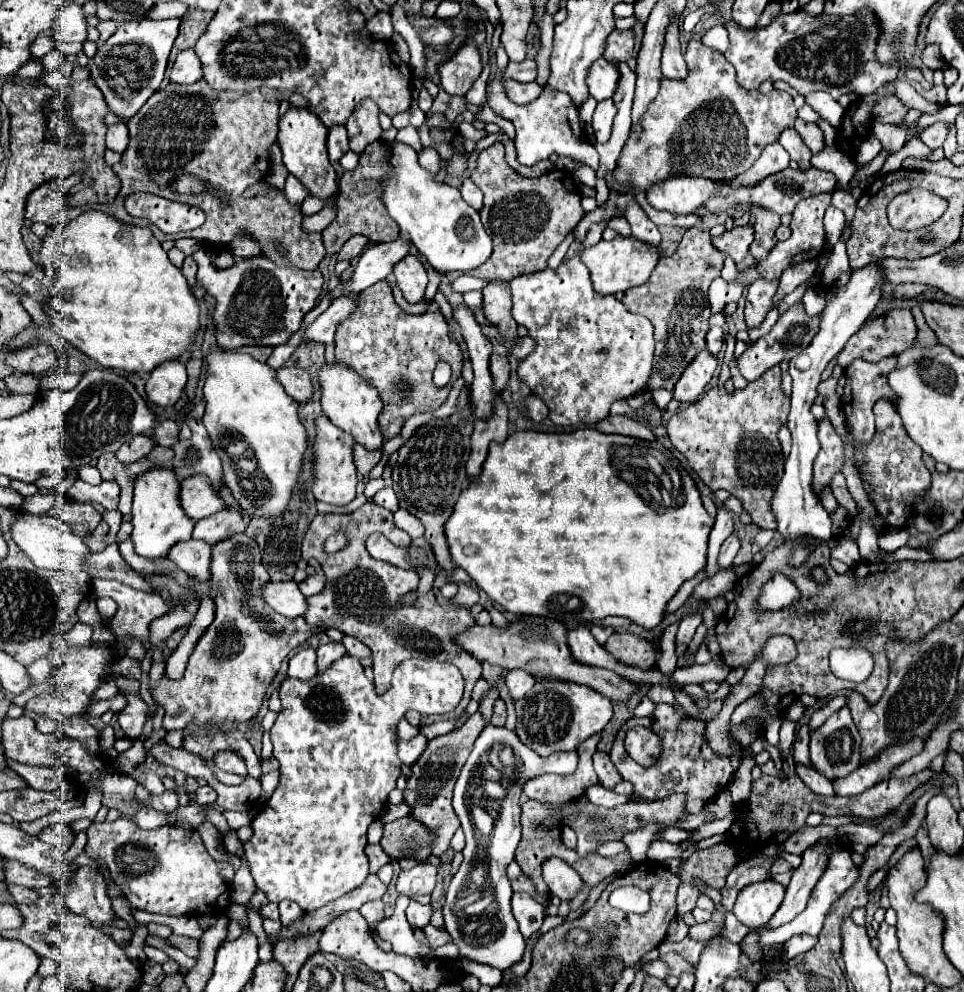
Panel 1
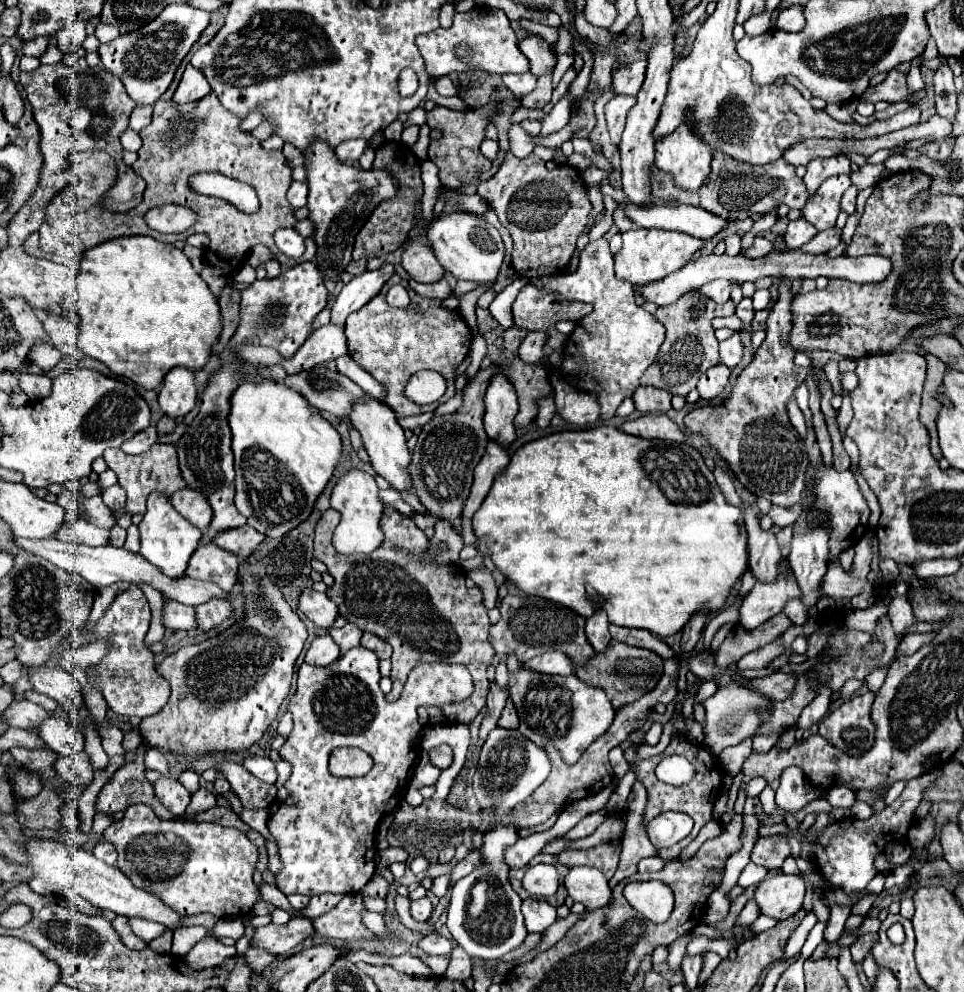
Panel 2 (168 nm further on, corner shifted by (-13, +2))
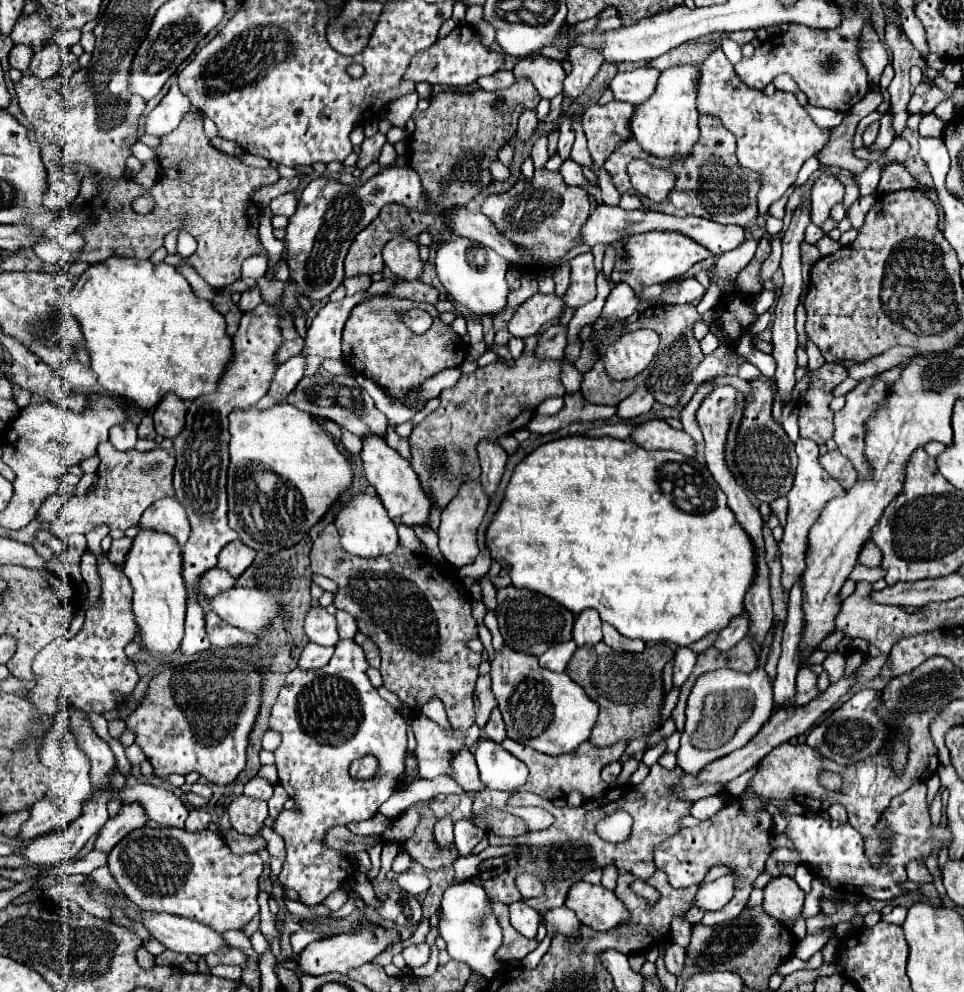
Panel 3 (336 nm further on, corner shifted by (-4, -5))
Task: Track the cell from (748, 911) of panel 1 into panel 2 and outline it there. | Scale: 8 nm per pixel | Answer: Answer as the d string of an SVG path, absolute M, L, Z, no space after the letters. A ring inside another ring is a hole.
M773 873L767 875L765 881L757 887L755 901L759 903L763 915L775 919L789 919L801 909L805 889L807 887L801 875Z

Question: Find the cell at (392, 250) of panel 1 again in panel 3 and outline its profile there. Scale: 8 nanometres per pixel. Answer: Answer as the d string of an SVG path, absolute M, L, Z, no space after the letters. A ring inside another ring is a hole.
M360 290L352 296L338 300L338 302L328 302L318 310L316 318L308 326L306 346L302 350L302 354L308 358L306 376L312 376L324 358L340 358L342 356L340 334L342 334L344 322L348 320L352 308L364 300L366 292L368 290Z

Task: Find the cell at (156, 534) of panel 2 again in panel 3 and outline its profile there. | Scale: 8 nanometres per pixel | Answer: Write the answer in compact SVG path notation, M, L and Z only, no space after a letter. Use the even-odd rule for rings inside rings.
M140 530L124 562L124 574L134 588L132 608L140 626L140 638L154 658L162 658L180 648L186 614L186 582L182 578L182 548L170 534Z

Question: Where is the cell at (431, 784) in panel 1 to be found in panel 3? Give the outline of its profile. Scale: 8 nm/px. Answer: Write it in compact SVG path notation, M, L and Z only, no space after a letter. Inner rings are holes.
M478 676L478 682L476 682L476 690L474 690L474 704L476 704L476 724L482 728L488 718L490 718L490 712L496 704L496 698L490 690L490 676Z

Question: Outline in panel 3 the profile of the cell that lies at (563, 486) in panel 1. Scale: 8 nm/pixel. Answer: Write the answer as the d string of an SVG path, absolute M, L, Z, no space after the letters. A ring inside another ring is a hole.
M566 436L566 438L560 438L560 440L554 440L554 442L548 442L548 444L542 444L538 446L534 452L530 452L512 472L512 478L506 486L506 492L504 492L504 500L500 504L500 508L496 510L496 514L492 516L488 528L486 528L486 546L490 550L490 556L492 560L496 560L500 566L508 568L510 570L510 578L512 578L512 586L516 588L528 588L528 590L534 590L538 594L546 594L548 598L554 598L556 602L560 602L564 608L568 608L572 614L580 614L582 610L586 608L594 608L598 610L602 622L608 622L612 624L622 636L626 638L640 638L644 642L670 642L670 644L676 644L676 646L690 646L692 642L704 638L708 632L712 630L722 630L724 626L728 626L728 622L736 616L736 614L742 614L744 610L744 594L748 590L748 586L752 584L752 574L754 574L754 562L752 562L752 542L748 542L748 536L744 534L742 526L736 522L732 510L728 510L728 504L726 504L726 498L724 498L724 492L720 490L720 486L716 486L716 480L712 478L712 474L702 468L694 458L688 458L684 454L678 454L678 452L664 452L664 450L644 450L640 446L636 446L634 442L630 440L618 440L618 438L610 438L610 436L604 436L604 438L588 438L588 436Z

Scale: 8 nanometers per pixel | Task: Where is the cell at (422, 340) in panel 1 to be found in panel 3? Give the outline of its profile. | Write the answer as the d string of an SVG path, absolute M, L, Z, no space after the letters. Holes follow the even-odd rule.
M378 294L378 296L366 298L362 304L358 304L352 310L342 330L342 360L356 374L362 374L364 378L374 380L386 392L388 398L404 406L410 406L410 408L422 408L424 402L410 400L408 394L414 388L420 388L434 374L446 368L458 368L466 358L464 348L466 344L452 330L452 326L440 320L440 312L436 310L436 306L414 302L408 298L396 298L390 294ZM410 308L422 308L432 314L434 324L428 332L418 336L402 324L396 312L410 310Z

